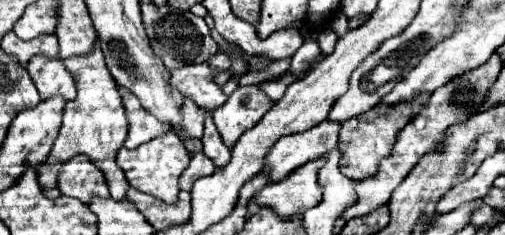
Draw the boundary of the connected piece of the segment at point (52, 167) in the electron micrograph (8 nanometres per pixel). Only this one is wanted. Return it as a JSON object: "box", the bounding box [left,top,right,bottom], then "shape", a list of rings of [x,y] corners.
{"box":[36,40,128,200],"shape":[[[96,40],[90,54],[66,58],[64,66],[72,72],[72,76],[76,80],[78,96],[64,106],[64,120],[62,120],[60,134],[58,134],[46,162],[36,168],[38,182],[42,188],[56,188],[56,178],[58,178],[62,162],[66,162],[68,158],[72,158],[76,154],[86,154],[106,174],[110,196],[114,200],[124,200],[128,182],[126,182],[124,172],[116,164],[116,152],[124,146],[126,132],[128,132],[128,120],[124,116],[124,106],[122,106],[122,98],[118,94],[116,82],[106,68],[100,40]]]}

